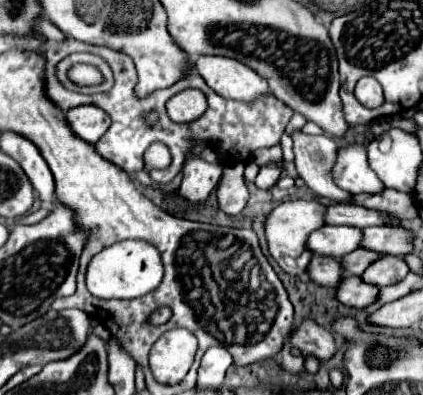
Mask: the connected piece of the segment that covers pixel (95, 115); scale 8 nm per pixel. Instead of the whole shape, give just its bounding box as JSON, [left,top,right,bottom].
[65,105,111,145]

